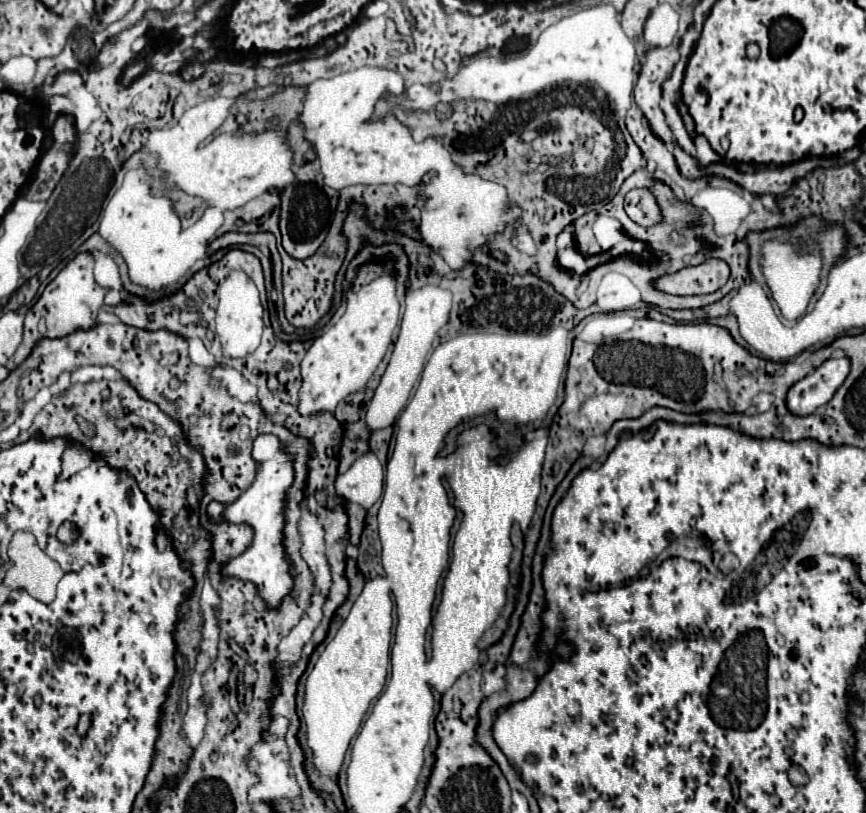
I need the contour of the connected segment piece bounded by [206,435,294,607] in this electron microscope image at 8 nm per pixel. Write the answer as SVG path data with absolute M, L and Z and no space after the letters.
M260 435L254 441L254 459L260 463L260 471L256 475L256 481L252 487L242 493L234 503L220 503L210 501L206 507L206 513L210 520L218 523L222 520L228 523L246 523L254 527L254 541L252 547L244 555L228 559L220 575L222 577L238 577L244 581L256 583L260 587L260 597L268 603L268 607L276 607L284 595L292 589L292 575L288 575L288 559L284 559L284 547L282 547L282 527L284 527L284 491L292 485L294 471L292 471L292 457L280 449L280 443L274 435Z

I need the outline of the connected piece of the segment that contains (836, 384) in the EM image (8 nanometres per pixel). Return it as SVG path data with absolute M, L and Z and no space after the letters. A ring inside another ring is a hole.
M838 357L838 359L826 359L814 373L806 377L788 393L788 409L794 415L810 415L828 399L844 383L850 373L850 359Z

